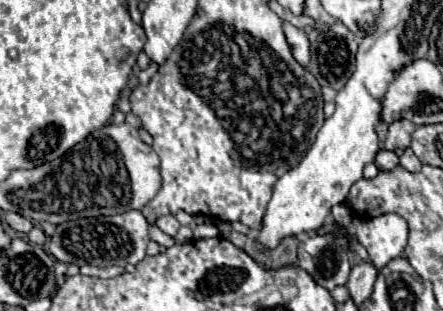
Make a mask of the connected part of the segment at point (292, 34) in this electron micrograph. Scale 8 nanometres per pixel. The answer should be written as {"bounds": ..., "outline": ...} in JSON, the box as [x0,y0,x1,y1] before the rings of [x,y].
{"bounds":[283,22,311,68],"outline":[[[283,22],[283,32],[285,32],[285,38],[287,38],[287,44],[291,46],[291,52],[293,52],[293,58],[303,66],[307,68],[311,56],[309,56],[309,40],[307,40],[307,34],[299,28],[295,28],[293,24],[289,22]]]}

